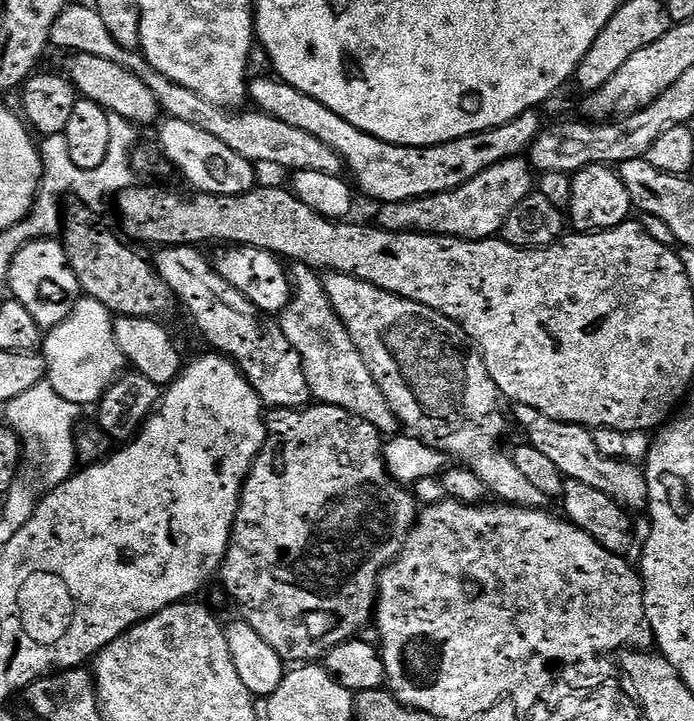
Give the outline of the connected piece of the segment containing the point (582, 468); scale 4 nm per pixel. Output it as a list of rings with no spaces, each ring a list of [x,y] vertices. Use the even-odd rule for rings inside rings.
[[[512,404],[512,416],[518,427],[524,431],[523,439],[534,446],[564,475],[565,480],[586,482],[586,486],[594,486],[594,490],[602,490],[612,501],[632,514],[640,514],[648,507],[648,480],[639,463],[627,460],[611,460],[598,450],[593,433],[580,424],[558,422],[554,418],[546,418],[542,410],[534,410],[534,406]]]

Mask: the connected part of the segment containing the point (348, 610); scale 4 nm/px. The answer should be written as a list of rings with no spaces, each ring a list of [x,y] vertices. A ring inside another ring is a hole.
[[[319,402],[303,408],[277,408],[266,416],[268,437],[264,439],[262,450],[256,456],[248,477],[244,479],[244,489],[240,492],[240,508],[236,511],[236,521],[232,524],[232,539],[228,541],[228,553],[218,573],[224,579],[224,588],[232,595],[232,600],[241,608],[242,618],[258,635],[268,643],[285,662],[316,662],[327,656],[334,646],[359,637],[364,627],[369,627],[376,611],[376,600],[380,586],[380,576],[389,564],[393,564],[408,541],[418,519],[418,501],[405,485],[400,484],[388,473],[386,444],[382,434],[370,422],[342,410]]]

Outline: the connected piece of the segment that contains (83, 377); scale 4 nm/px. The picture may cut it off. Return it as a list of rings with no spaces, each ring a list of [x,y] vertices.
[[[84,298],[77,303],[66,322],[51,329],[43,337],[42,355],[46,380],[62,398],[81,406],[96,406],[108,393],[108,389],[120,379],[126,361],[114,338],[113,323],[112,313],[106,310],[106,306],[102,306],[102,302]]]

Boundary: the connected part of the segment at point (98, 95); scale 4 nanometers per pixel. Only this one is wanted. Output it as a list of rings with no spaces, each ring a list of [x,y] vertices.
[[[77,52],[67,59],[66,75],[83,99],[98,102],[98,106],[102,106],[109,114],[122,114],[122,118],[137,126],[152,123],[155,125],[161,119],[162,109],[158,98],[154,96],[154,90],[150,90],[150,86],[146,86],[146,82],[142,82],[138,74],[118,66],[118,62],[94,58],[94,54]]]

